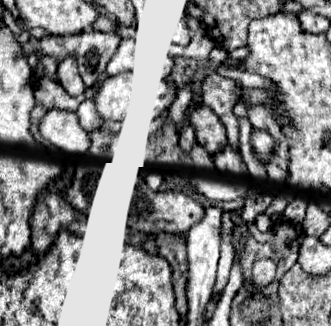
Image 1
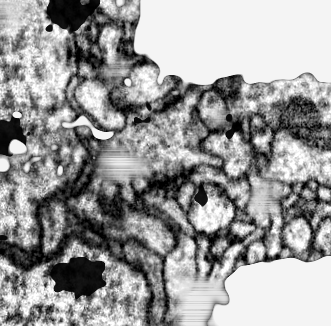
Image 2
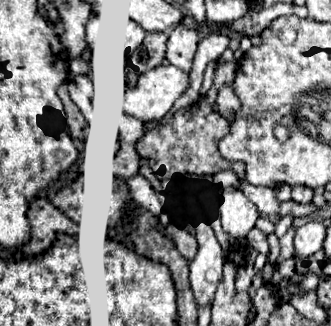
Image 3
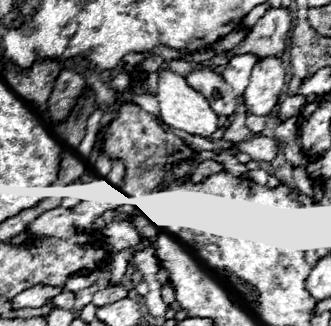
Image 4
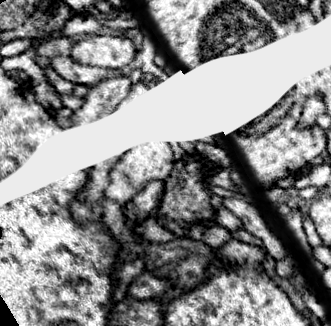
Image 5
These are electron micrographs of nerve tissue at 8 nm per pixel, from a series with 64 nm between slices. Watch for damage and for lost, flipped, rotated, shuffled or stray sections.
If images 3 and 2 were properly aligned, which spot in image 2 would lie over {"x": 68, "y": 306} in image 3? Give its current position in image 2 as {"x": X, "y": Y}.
{"x": 69, "y": 305}

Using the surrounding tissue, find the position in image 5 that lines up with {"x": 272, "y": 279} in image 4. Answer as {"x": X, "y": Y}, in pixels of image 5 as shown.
{"x": 198, "y": 7}

